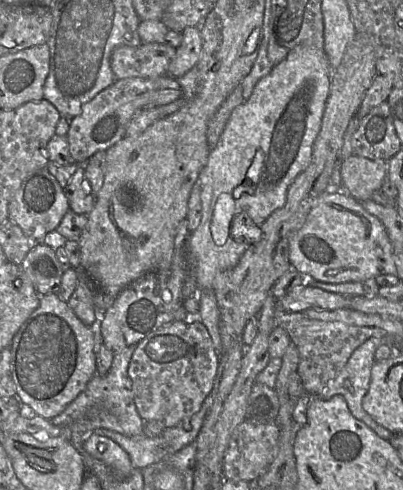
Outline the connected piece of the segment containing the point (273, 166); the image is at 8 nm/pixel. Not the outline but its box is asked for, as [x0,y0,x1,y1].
[187,45,333,291]

